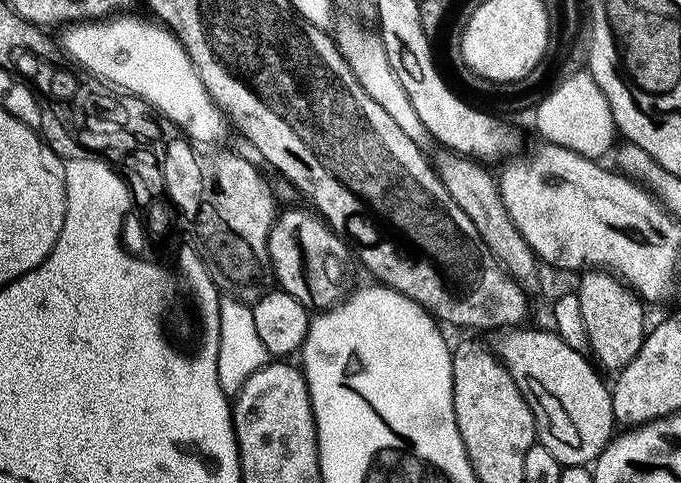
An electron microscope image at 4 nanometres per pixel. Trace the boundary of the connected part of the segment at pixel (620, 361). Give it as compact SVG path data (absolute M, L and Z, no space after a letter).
M588 270L581 276L584 277L581 278L580 285L575 285L574 291L581 303L582 321L585 322L586 334L589 336L591 355L601 369L609 368L609 373L615 374L628 365L630 358L634 358L634 354L638 354L642 346L646 335L645 301L611 271Z

